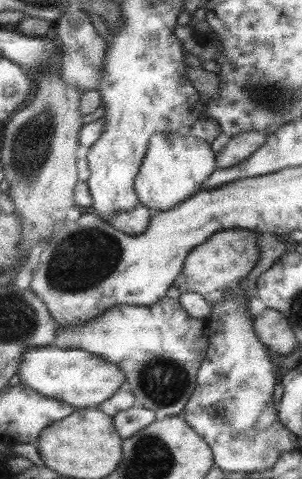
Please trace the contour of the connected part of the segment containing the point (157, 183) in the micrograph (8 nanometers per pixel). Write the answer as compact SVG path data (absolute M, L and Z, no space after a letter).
M155 133L148 138L146 153L133 180L139 205L158 212L168 211L195 195L217 167L210 144L191 135Z

